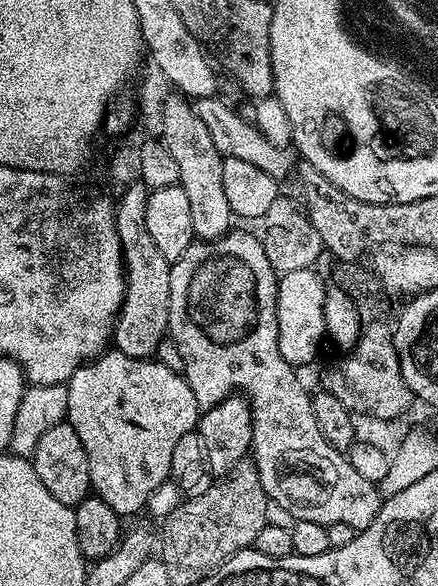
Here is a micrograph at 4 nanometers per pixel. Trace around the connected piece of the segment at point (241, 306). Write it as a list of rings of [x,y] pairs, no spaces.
[[[231,230],[226,235],[219,238],[216,242],[195,242],[188,246],[188,250],[184,250],[184,254],[179,260],[173,261],[170,265],[170,326],[168,329],[169,339],[174,341],[175,346],[180,350],[180,354],[184,357],[183,373],[188,382],[188,386],[192,390],[192,394],[196,394],[196,402],[198,403],[199,409],[205,410],[216,406],[224,398],[235,395],[235,393],[241,394],[250,401],[250,412],[254,416],[254,442],[252,445],[252,459],[255,466],[258,468],[260,483],[266,491],[269,503],[278,504],[284,510],[288,511],[289,514],[294,516],[295,520],[303,520],[304,522],[320,522],[321,524],[327,525],[332,522],[345,522],[346,525],[352,526],[355,530],[361,530],[369,526],[371,522],[376,518],[379,508],[382,506],[383,497],[380,495],[379,485],[373,480],[363,478],[361,474],[356,474],[356,470],[351,466],[349,459],[343,453],[337,452],[331,444],[328,442],[328,438],[324,438],[324,434],[320,434],[320,426],[316,426],[316,414],[312,414],[312,402],[310,401],[311,393],[306,392],[304,385],[298,381],[295,365],[284,362],[284,358],[280,354],[280,346],[278,345],[278,323],[276,322],[276,294],[278,293],[278,281],[280,279],[279,273],[275,272],[272,264],[268,262],[268,257],[264,254],[264,246],[262,245],[261,239],[257,235],[253,236],[250,232],[237,232],[237,230]]]

